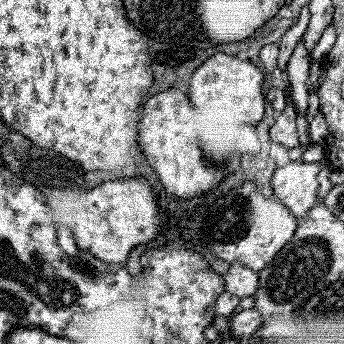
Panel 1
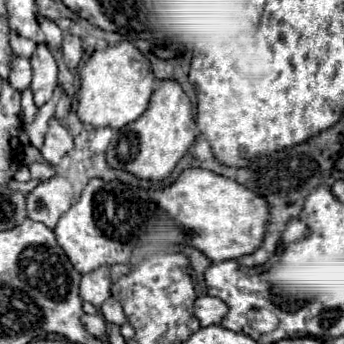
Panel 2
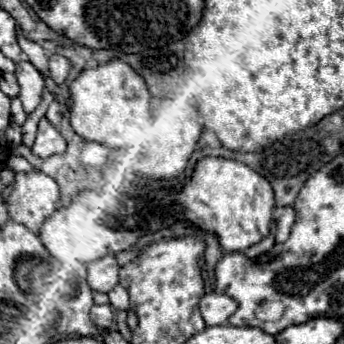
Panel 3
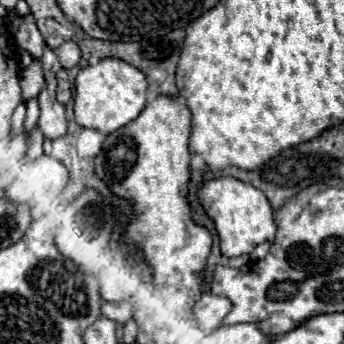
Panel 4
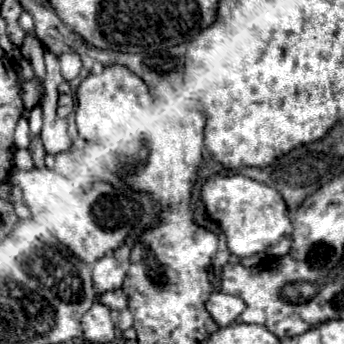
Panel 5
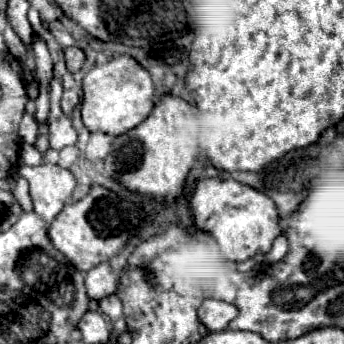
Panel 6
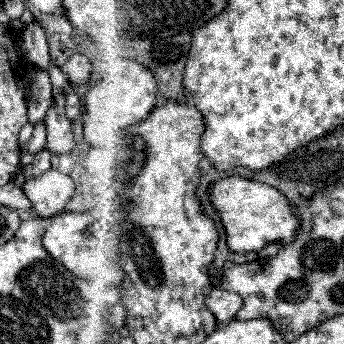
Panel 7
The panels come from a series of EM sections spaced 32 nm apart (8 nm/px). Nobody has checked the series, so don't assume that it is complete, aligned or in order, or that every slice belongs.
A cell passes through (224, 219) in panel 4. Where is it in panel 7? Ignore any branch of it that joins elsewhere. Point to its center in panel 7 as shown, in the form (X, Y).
(254, 214)

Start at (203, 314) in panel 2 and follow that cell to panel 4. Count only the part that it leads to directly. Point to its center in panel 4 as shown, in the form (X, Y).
(212, 309)

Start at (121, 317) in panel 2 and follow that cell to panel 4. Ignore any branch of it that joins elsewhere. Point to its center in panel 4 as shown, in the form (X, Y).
(117, 312)

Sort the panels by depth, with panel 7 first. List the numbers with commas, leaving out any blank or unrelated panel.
7, 4, 5, 6, 1, 3, 2

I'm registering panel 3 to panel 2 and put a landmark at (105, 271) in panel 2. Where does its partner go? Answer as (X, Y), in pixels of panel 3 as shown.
(112, 260)

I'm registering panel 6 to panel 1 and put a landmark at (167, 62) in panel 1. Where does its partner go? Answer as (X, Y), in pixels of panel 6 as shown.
(174, 58)

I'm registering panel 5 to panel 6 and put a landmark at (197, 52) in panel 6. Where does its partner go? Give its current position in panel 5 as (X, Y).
(193, 59)

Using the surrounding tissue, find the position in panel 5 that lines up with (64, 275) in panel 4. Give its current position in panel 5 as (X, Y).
(60, 261)

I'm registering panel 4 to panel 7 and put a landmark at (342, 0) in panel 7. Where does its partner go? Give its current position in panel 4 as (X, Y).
(330, 5)

